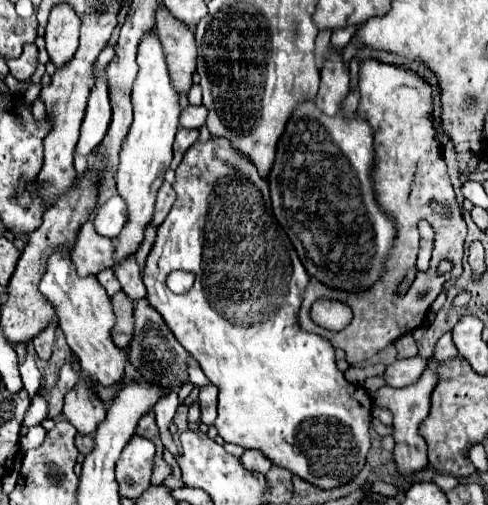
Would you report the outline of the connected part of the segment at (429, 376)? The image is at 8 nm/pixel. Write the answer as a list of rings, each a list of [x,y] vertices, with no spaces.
[[[430,359],[428,369],[422,373],[422,377],[414,385],[408,385],[402,389],[394,389],[394,387],[386,385],[374,393],[374,405],[390,409],[394,415],[394,441],[396,441],[394,463],[396,463],[396,471],[400,477],[410,477],[428,467],[426,441],[418,435],[418,425],[420,425],[420,421],[424,421],[428,417],[428,411],[430,411],[430,393],[436,385],[436,367],[438,367],[438,361]]]

